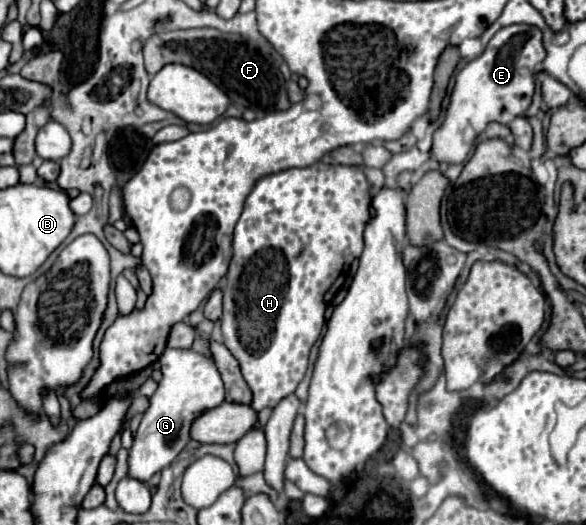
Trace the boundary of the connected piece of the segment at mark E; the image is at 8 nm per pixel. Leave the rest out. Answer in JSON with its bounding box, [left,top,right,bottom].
[432,24,546,164]

